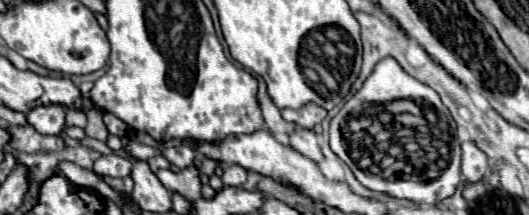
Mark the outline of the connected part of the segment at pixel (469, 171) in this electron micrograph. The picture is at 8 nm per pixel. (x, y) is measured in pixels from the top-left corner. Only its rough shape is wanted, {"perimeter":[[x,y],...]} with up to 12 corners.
{"perimeter":[[474,141],[462,143],[464,181],[488,173],[488,157]]}

